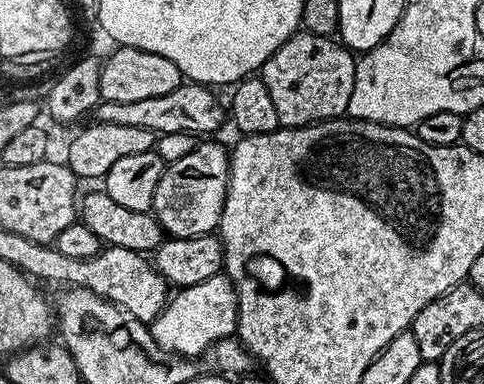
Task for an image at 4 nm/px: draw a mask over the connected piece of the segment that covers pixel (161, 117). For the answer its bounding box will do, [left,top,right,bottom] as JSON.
[93,81,225,136]

